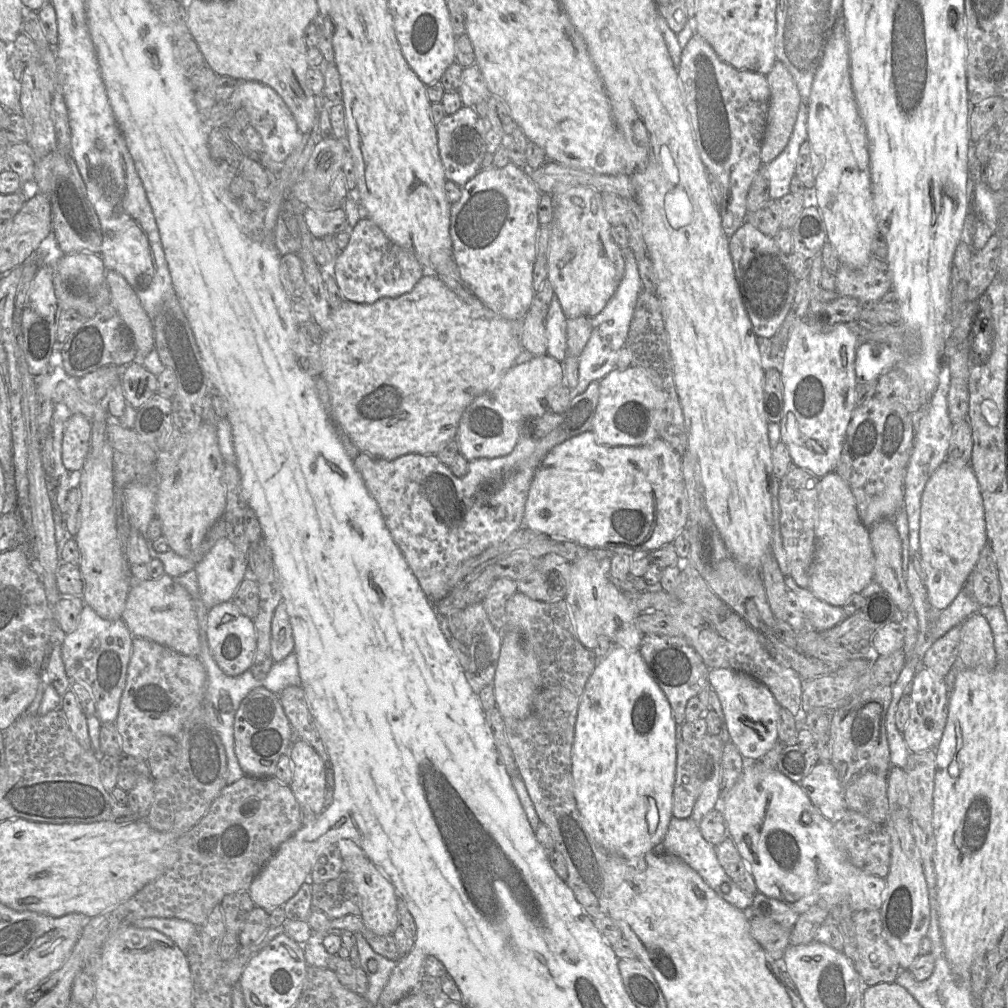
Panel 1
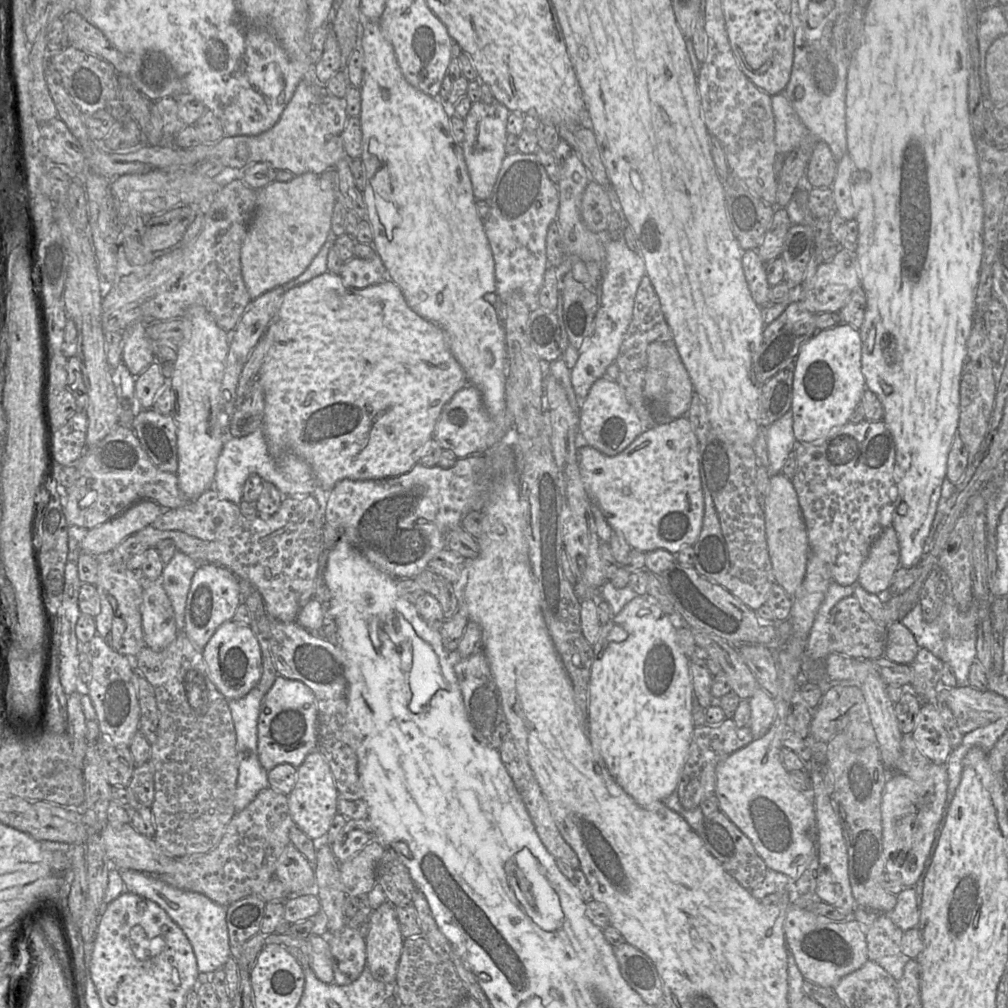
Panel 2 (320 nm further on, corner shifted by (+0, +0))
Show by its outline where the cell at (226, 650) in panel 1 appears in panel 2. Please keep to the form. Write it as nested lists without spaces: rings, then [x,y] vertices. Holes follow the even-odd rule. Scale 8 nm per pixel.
[[[233,620],[223,623],[202,649],[202,655],[210,680],[227,700],[244,697],[261,678],[261,649],[250,625],[240,625]]]

